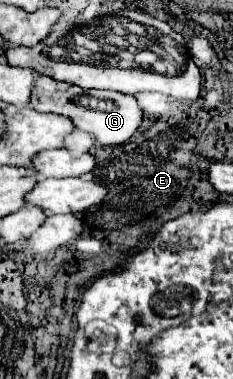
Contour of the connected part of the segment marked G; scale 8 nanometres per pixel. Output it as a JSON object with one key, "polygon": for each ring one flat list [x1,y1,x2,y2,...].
{"polygon":[[43,76,41,80,37,80,37,90,33,92,33,102,29,106,37,112,55,112,69,116,75,128,91,132,103,146,119,146,127,142,145,120,145,112,129,94,111,90,85,90,69,82,59,82,51,76]]}

